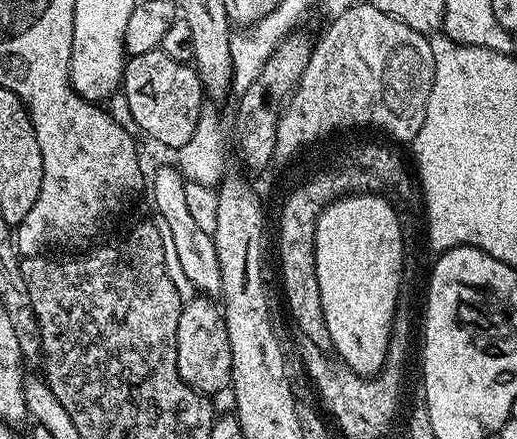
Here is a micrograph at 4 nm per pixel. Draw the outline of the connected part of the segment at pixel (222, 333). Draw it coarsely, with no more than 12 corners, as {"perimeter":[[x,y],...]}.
{"perimeter":[[206,296],[183,305],[176,368],[200,394],[231,385],[226,319]]}

